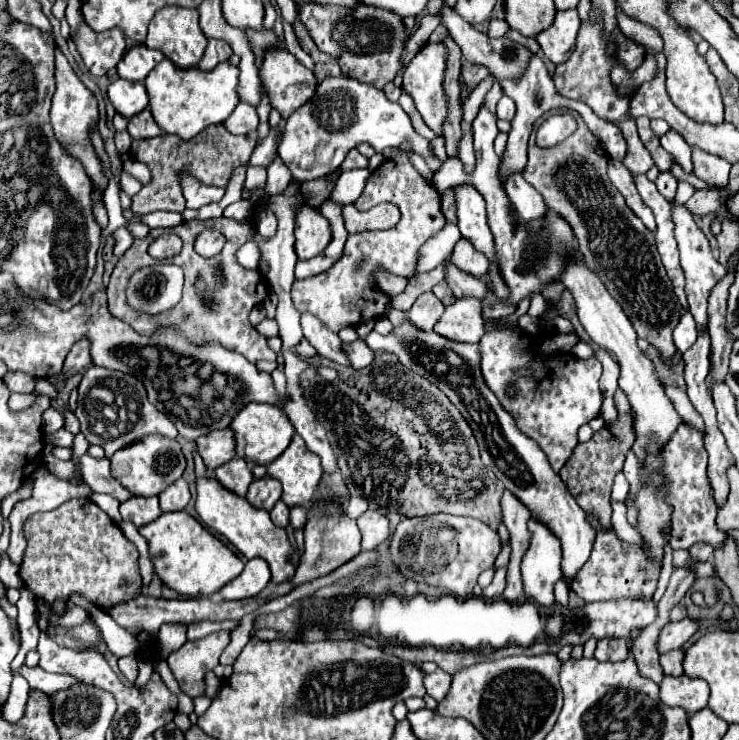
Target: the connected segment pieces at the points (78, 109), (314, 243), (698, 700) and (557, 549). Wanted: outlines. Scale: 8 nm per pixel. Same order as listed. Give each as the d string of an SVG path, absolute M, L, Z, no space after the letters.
M56 48L56 92L52 98L52 110L50 110L50 118L52 118L52 126L54 132L58 136L58 140L66 146L66 150L76 156L86 174L90 176L90 180L96 182L98 188L106 188L106 178L102 174L102 166L100 166L100 158L96 156L92 144L90 144L90 124L98 122L98 104L96 98L92 96L92 92L78 80L78 76L72 72L68 60L64 58L64 54Z
M298 208L298 216L294 216L294 222L296 252L300 260L318 256L332 240L330 222L316 208Z
M686 674L680 678L664 676L664 680L660 684L662 702L668 706L684 708L688 716L706 708L708 696L710 696L708 684L698 678L688 678Z
M530 518L528 530L532 532L532 542L522 560L522 582L526 596L538 606L554 606L556 600L552 588L562 578L562 546L540 520Z

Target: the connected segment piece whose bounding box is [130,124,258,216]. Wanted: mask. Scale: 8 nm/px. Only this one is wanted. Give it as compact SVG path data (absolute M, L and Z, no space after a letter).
M214 124L186 142L182 142L174 134L160 134L156 138L148 138L148 140L134 140L130 152L136 160L144 162L152 170L152 182L148 186L144 186L136 196L132 196L132 212L138 216L150 214L156 210L182 212L186 208L180 180L178 180L178 172L182 168L188 170L190 174L198 176L204 184L226 188L232 172L238 166L248 164L250 154L256 148L256 142L258 142L258 132L252 131L246 135L234 135L226 132L226 128L222 124Z

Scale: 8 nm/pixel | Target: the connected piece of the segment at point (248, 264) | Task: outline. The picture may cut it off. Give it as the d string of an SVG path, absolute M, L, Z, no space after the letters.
M246 242L238 250L238 262L244 268L258 268L258 260L260 260L260 252L258 252L258 244L254 244L254 242Z

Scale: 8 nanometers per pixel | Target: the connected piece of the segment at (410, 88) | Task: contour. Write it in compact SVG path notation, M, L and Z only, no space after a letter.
M430 42L426 44L410 62L410 66L406 66L404 70L404 84L402 90L406 90L418 112L422 114L426 126L436 132L436 136L442 136L442 124L446 120L448 114L448 96L444 92L444 70L446 70L446 58L448 58L448 48L442 42Z

